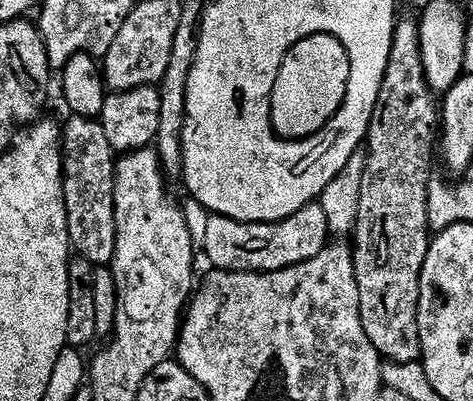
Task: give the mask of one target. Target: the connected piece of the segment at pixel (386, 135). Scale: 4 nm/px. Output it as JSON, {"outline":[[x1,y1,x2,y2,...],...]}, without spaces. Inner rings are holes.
{"outline":[[399,17,394,24,388,68,380,84,380,96,376,100,370,131,366,133,366,163,363,183,360,184,360,208,352,235,354,275,356,288,360,292,360,320,368,340,372,340,378,353,390,364,417,363,422,352,418,340,418,301,422,265,432,241,428,220,428,196,432,181,430,157,436,154,436,127,440,122,440,110,436,102,434,106,433,97,435,95,426,83,418,22]]}

